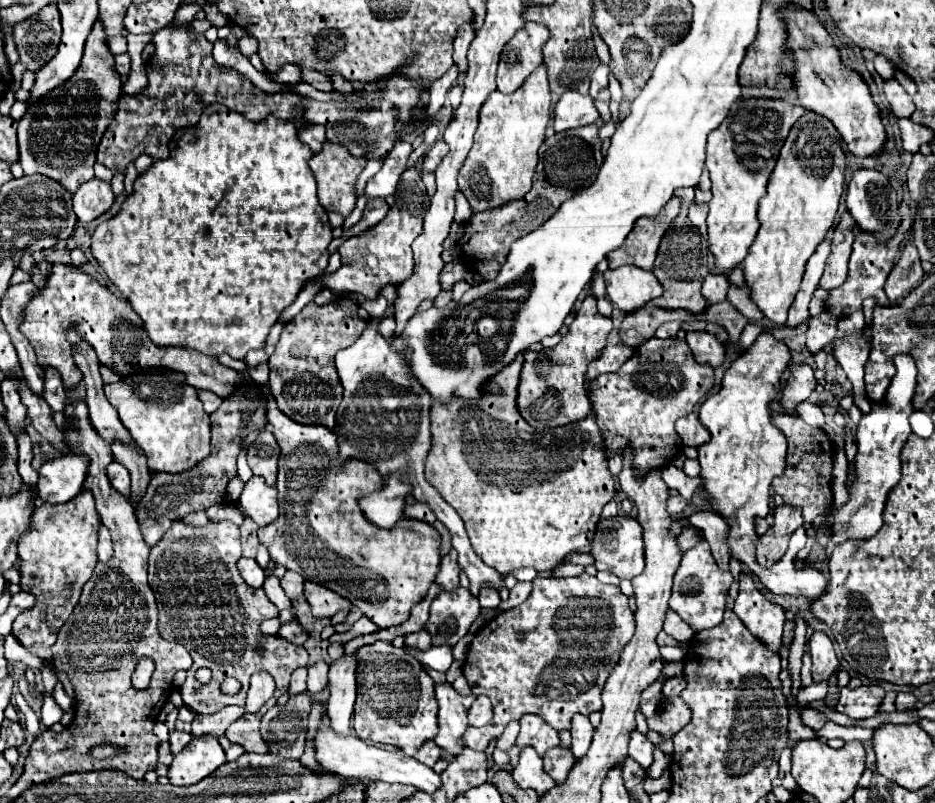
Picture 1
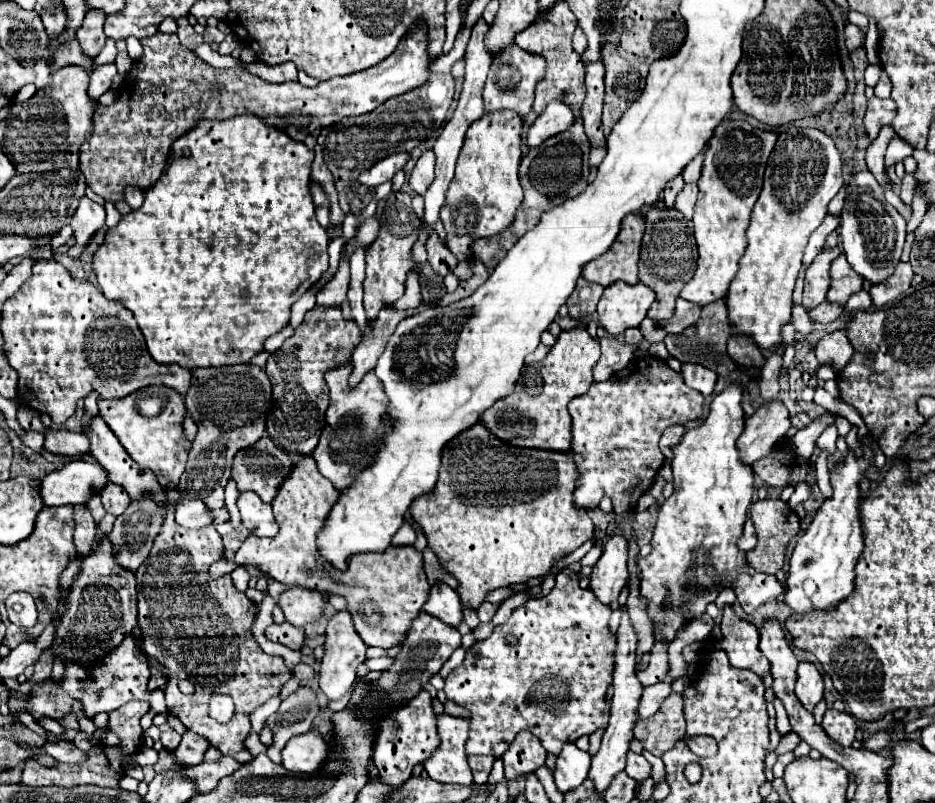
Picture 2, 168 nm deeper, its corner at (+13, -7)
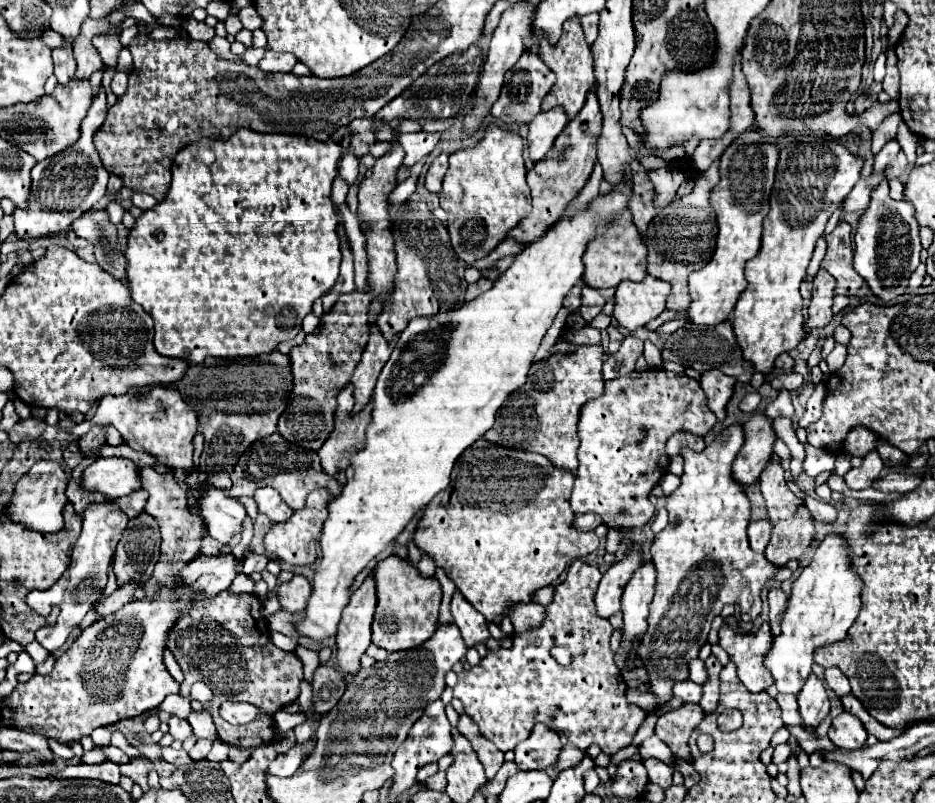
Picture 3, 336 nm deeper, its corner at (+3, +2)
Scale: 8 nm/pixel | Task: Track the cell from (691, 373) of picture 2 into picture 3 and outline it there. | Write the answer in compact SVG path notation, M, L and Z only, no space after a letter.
M706 371L700 379L700 385L706 393L708 407L712 407L712 413L716 415L718 421L724 421L726 417L726 405L734 393L734 379L728 379L728 375L720 371Z

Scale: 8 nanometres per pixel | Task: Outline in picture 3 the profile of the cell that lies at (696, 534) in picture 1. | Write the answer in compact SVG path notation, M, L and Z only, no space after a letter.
M732 425L732 427L724 429L722 435L716 437L716 441L714 441L712 445L708 445L702 453L692 453L692 451L690 451L690 453L682 453L682 457L684 457L684 475L680 477L680 479L682 479L682 485L680 485L670 497L666 497L668 525L666 525L666 529L664 529L662 533L656 535L656 539L654 539L654 543L652 543L652 559L656 561L656 571L658 571L656 595L654 595L654 599L652 599L652 603L650 603L648 629L646 629L646 633L642 635L640 641L638 641L638 639L634 641L636 655L638 655L638 659L644 663L644 669L648 671L648 685L650 685L650 691L656 695L656 707L654 707L650 713L654 713L660 705L666 705L666 703L672 699L672 687L674 687L674 683L686 681L686 679L688 679L688 663L698 657L702 645L706 643L710 625L712 625L714 617L720 615L720 611L722 611L724 605L738 605L738 607L740 607L740 619L742 619L742 621L754 621L756 615L760 615L760 607L762 607L762 601L760 601L760 589L762 589L762 585L772 578L785 581L792 577L792 571L790 569L786 569L786 567L774 567L772 563L768 563L768 559L766 559L762 553L752 551L750 545L748 545L746 527L748 527L748 523L750 523L750 501L748 501L748 497L746 497L746 493L744 493L744 487L740 487L738 483L734 483L734 479L732 479L732 475L730 475L730 471L732 471L732 459L736 459L736 455L738 455L738 451L740 451L742 443L744 443L744 441L742 441L742 427L740 427L740 425Z

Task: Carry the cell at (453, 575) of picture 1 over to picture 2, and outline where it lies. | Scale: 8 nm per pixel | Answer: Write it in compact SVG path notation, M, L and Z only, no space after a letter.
M436 582L430 586L430 594L428 600L424 602L424 610L430 612L432 616L438 616L442 622L454 628L458 628L458 624L462 622L460 596L444 582Z

